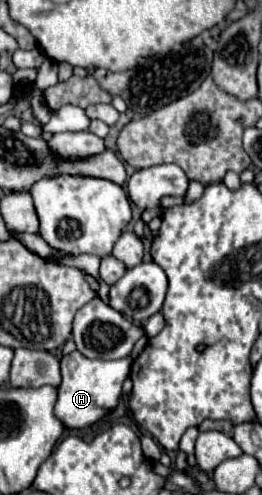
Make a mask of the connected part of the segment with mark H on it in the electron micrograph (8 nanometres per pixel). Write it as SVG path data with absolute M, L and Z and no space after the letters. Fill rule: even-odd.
M72 351L68 355L62 355L62 383L58 387L58 401L56 401L56 415L62 419L66 427L82 429L106 415L106 411L114 409L118 405L118 399L122 395L122 383L130 375L132 359L88 359L80 351Z

